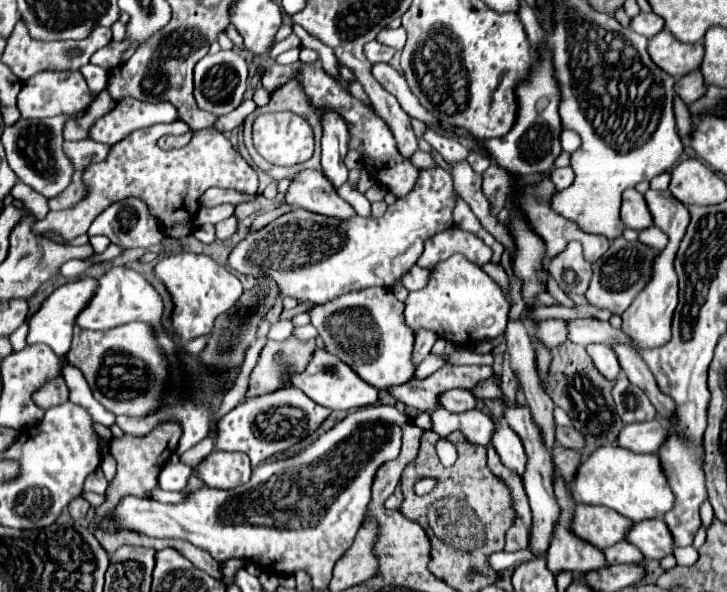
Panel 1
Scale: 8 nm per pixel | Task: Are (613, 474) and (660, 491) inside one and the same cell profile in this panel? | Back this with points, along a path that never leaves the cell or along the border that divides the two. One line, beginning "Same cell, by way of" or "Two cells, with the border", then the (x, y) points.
Same cell, by way of (636, 482)

